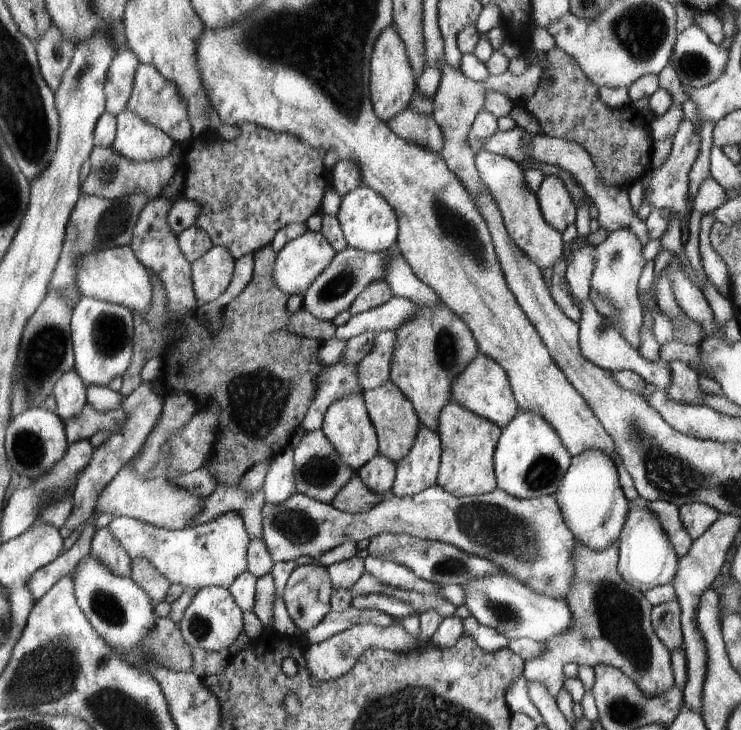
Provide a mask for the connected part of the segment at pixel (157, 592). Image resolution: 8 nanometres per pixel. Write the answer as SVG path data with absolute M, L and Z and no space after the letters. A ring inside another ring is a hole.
M135 559L131 562L131 580L137 583L154 603L163 602L172 585L148 560Z

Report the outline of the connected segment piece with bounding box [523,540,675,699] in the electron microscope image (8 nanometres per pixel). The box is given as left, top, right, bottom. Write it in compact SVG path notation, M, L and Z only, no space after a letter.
M575 540L571 555L575 572L565 597L575 622L570 631L545 640L542 655L525 661L523 676L527 682L542 684L555 698L564 687L564 666L575 663L589 668L598 664L615 667L648 699L666 695L675 686L671 654L658 639L651 624L653 607L645 598L644 591L633 588L623 580L618 562L616 543L598 551Z

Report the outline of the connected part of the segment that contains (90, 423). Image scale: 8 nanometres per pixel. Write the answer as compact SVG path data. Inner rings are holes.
M87 402L78 415L63 421L67 442L72 445L80 440L89 440L101 430L108 430L110 433L121 432L126 416L126 412L122 408L96 411Z

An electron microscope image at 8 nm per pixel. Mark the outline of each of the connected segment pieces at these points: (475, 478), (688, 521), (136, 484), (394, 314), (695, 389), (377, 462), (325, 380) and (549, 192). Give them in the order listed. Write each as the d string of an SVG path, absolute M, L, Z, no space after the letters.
M453 400L442 408L437 431L441 441L441 464L437 486L456 497L484 495L497 488L493 455L501 429L486 418L460 406Z
M700 502L684 504L679 508L679 516L683 521L684 528L691 538L696 541L704 532L716 523L720 514L709 505Z
M127 463L103 489L95 510L114 517L132 518L164 529L184 529L192 526L191 521L201 509L203 500L193 493L174 487L162 478L146 480Z
M392 296L380 307L352 315L346 324L336 328L335 335L348 341L366 332L396 331L412 314L415 315L415 306L406 298Z
M679 361L668 363L668 367L672 372L672 385L665 391L668 398L680 403L704 405L704 392L698 386L700 374Z
M379 453L357 471L357 476L371 492L382 495L393 488L395 471L396 463Z
M345 363L325 367L317 377L316 389L314 401L301 425L307 432L321 429L325 411L337 399L350 393L363 392L357 382L356 365Z
M546 175L535 194L544 221L562 233L576 221L577 208L560 177Z

